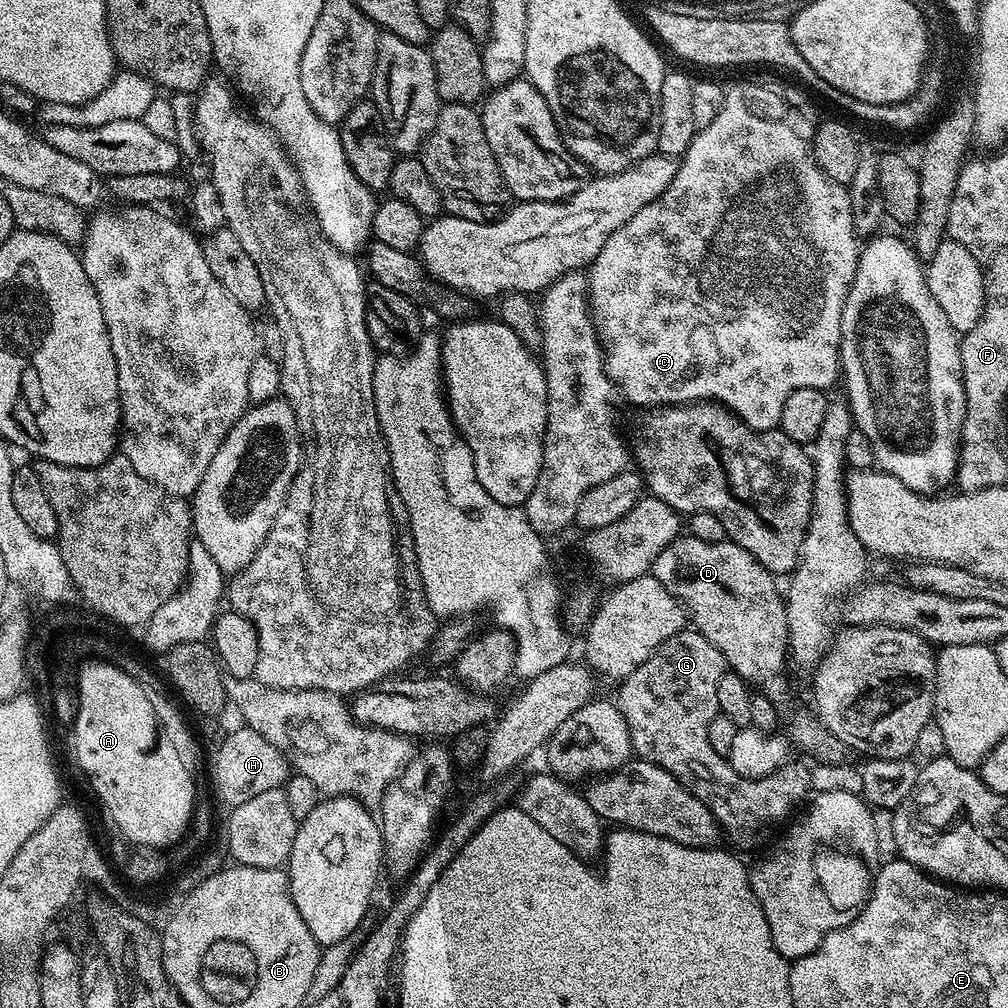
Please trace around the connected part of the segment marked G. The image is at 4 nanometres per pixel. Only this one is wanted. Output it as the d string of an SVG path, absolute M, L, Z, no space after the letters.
M683 630L669 638L632 674L619 681L620 693L614 697L614 703L620 709L622 718L626 718L626 730L630 730L633 753L639 759L678 778L678 782L682 782L682 786L710 810L710 814L723 829L723 839L729 840L733 849L741 848L736 849L741 853L752 852L755 848L763 849L781 831L785 821L805 803L806 797L813 791L812 776L806 765L789 762L762 778L751 780L735 772L728 763L728 757L720 756L718 750L710 746L710 722L714 722L720 710L718 678L722 678L725 670L722 654L702 633Z

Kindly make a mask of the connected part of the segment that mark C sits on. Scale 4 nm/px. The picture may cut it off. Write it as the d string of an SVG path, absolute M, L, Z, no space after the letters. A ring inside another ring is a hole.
M748 80L745 84L736 84L730 87L724 93L724 101L722 102L722 110L718 110L718 115L714 117L714 122L710 122L710 126L699 129L696 137L690 142L690 146L685 150L682 159L679 161L676 173L674 174L674 182L670 182L670 186L666 186L666 190L658 198L654 198L654 202L650 202L646 206L642 206L642 210L638 210L638 214L634 214L634 218L630 218L630 222L626 222L626 226L618 226L618 230L614 230L614 234L610 234L610 238L606 238L606 246L602 246L602 250L593 258L590 267L587 269L588 277L588 302L592 309L592 321L596 323L596 335L600 338L600 343L604 349L604 368L608 371L608 376L612 379L613 384L622 389L622 396L629 400L632 404L644 404L643 406L663 406L665 404L686 404L689 402L715 402L723 404L725 408L729 408L742 423L751 428L754 432L771 432L777 427L782 418L782 406L786 406L786 398L790 398L790 394L794 390L802 390L803 388L819 388L828 390L832 383L837 383L838 377L841 375L840 367L840 335L842 334L842 306L846 306L846 294L850 290L850 286L856 277L856 267L860 261L861 241L858 239L854 230L854 218L850 210L850 194L845 185L834 182L820 169L818 163L812 156L812 146L809 137L803 136L800 132L815 133L818 127L818 119L816 120L816 112L808 105L808 100L796 88L783 88L780 84L755 84L754 81Z

